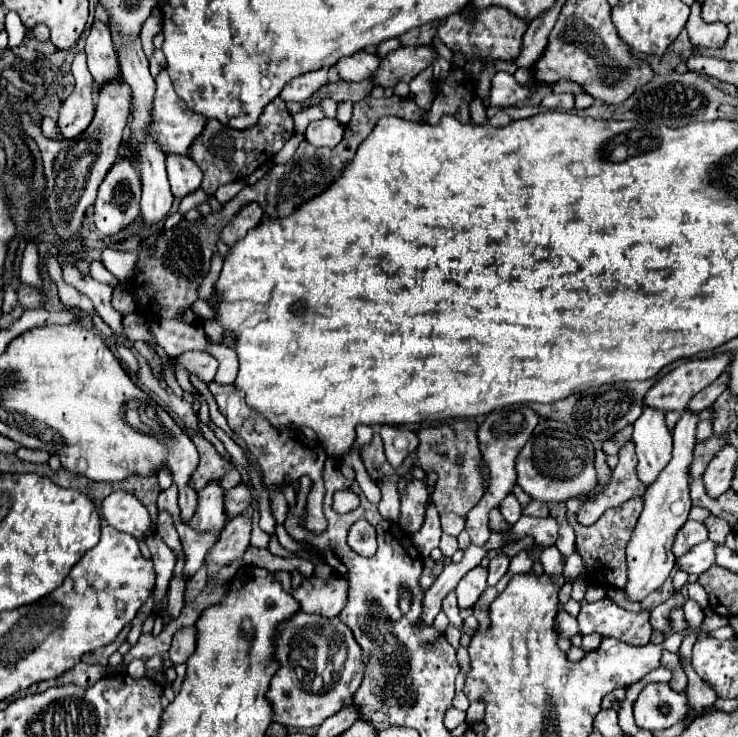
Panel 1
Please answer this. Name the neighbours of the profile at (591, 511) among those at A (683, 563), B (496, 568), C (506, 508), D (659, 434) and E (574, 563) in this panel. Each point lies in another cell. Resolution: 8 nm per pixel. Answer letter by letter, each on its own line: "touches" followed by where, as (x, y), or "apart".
A: apart
B: apart
C: apart
D: touches (635, 465)
E: apart

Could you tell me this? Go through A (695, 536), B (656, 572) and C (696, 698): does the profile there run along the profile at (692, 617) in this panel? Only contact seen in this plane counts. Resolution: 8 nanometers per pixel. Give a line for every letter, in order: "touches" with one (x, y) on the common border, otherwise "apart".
A: apart
B: apart
C: touches (684, 656)

